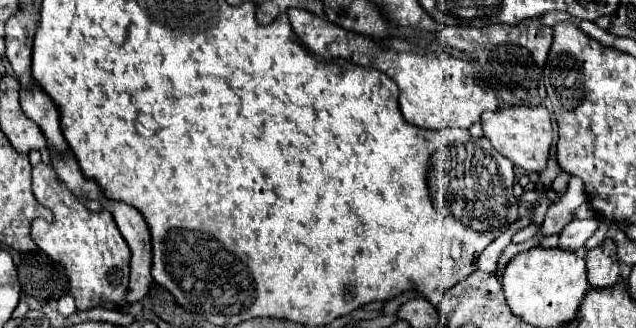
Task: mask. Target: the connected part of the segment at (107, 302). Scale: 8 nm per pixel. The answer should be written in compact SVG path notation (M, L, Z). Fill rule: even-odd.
M39 163L37 167L33 167L33 195L41 205L53 211L53 221L47 223L45 219L33 219L31 237L43 253L65 267L77 309L127 309L129 301L125 293L129 285L131 249L119 233L113 215L109 211L93 213L85 209L85 205L75 199L75 195L57 177L55 169L47 163Z

